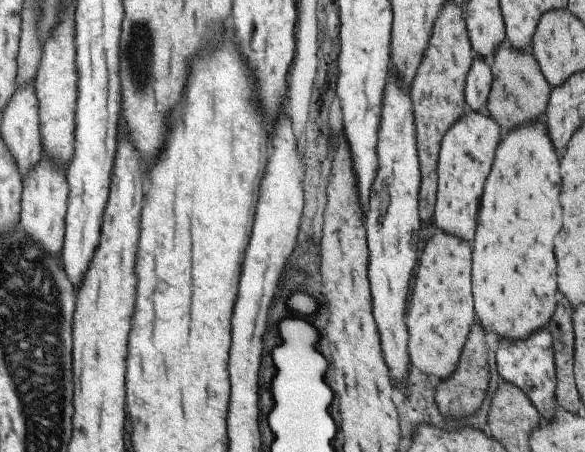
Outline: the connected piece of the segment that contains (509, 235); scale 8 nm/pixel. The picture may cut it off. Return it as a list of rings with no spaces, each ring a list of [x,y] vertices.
[[[525,125],[515,131],[511,131],[495,149],[491,173],[483,185],[483,195],[479,201],[479,217],[477,217],[477,227],[475,227],[475,237],[473,237],[473,267],[471,267],[471,291],[473,291],[473,307],[475,307],[475,321],[481,323],[481,329],[495,333],[497,337],[516,342],[517,340],[527,339],[533,332],[543,327],[549,317],[555,311],[555,257],[553,257],[553,235],[557,235],[561,227],[561,207],[557,201],[559,195],[559,173],[557,173],[557,155],[547,139],[547,135],[541,131],[541,125]]]

